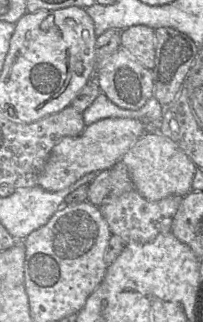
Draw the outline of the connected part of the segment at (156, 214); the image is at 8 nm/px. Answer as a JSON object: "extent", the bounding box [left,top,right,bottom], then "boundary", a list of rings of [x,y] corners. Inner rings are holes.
{"extent":[100,189,183,243],"boundary":[[[136,189],[119,197],[107,196],[100,206],[101,213],[108,223],[111,235],[120,236],[126,243],[148,243],[159,234],[171,231],[173,218],[183,197],[169,196],[159,201],[148,201]]]}

